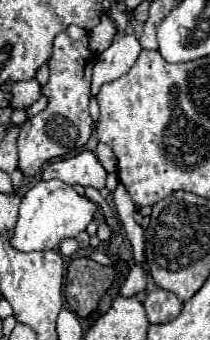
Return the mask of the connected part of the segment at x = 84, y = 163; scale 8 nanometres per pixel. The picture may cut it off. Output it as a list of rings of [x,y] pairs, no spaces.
[[[83,150],[73,158],[63,158],[59,162],[49,164],[43,172],[43,180],[51,178],[63,180],[65,184],[81,184],[101,190],[105,188],[107,172],[91,150]]]

